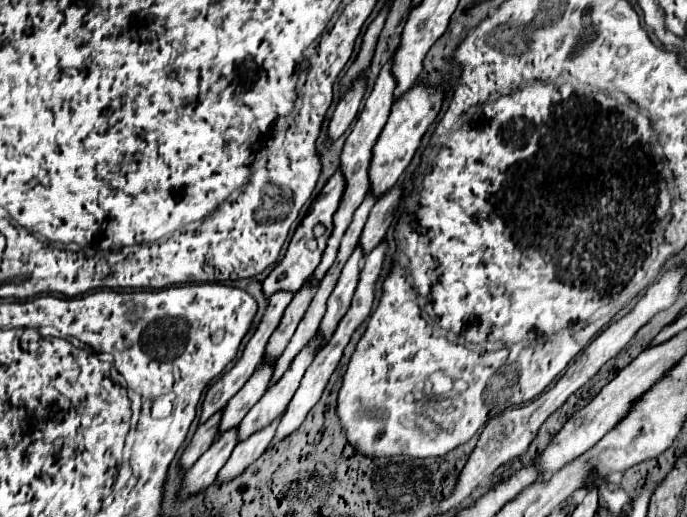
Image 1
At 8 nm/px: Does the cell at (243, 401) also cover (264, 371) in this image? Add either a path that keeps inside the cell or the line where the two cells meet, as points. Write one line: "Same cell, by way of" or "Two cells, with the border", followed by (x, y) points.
Same cell, by way of (259, 389)

